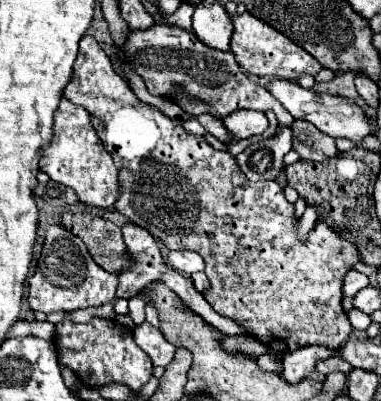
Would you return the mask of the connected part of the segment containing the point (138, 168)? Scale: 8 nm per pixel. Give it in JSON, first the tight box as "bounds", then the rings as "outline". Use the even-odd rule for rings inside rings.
{"bounds":[64,34,360,354],"outline":[[[84,34],[84,38],[80,40],[80,52],[78,52],[78,66],[74,66],[74,72],[72,72],[72,82],[66,86],[66,92],[64,92],[64,98],[70,98],[74,104],[80,104],[84,108],[88,108],[88,112],[92,114],[92,120],[94,120],[94,128],[100,136],[100,140],[104,142],[106,150],[112,154],[114,158],[114,164],[116,168],[120,170],[120,180],[122,180],[122,198],[118,198],[118,204],[114,204],[114,208],[124,214],[130,222],[146,228],[156,240],[160,240],[166,248],[170,250],[192,250],[192,252],[198,252],[202,258],[204,258],[204,264],[206,264],[206,276],[210,280],[210,288],[206,292],[202,292],[202,296],[212,304],[214,310],[218,310],[222,316],[228,316],[232,318],[234,322],[238,322],[246,334],[254,336],[258,342],[266,344],[268,348],[272,348],[274,352],[280,352],[280,354],[288,354],[288,352],[294,352],[302,346],[328,346],[330,350],[338,350],[342,348],[346,342],[348,342],[348,336],[352,332],[352,324],[342,308],[342,282],[344,282],[344,276],[346,272],[360,260],[360,252],[358,252],[358,246],[344,240],[338,232],[332,230],[332,226],[328,226],[322,218],[316,220],[314,228],[308,232],[308,238],[306,240],[300,240],[298,238],[298,228],[300,228],[300,220],[294,216],[294,204],[286,200],[282,188],[278,182],[274,180],[262,180],[262,182],[248,182],[246,176],[242,176],[242,170],[236,162],[236,158],[228,152],[222,152],[222,150],[216,150],[212,148],[202,136],[192,136],[188,134],[180,124],[174,124],[168,116],[164,116],[158,108],[150,106],[150,104],[144,104],[136,98],[136,94],[130,90],[128,82],[114,72],[112,68],[112,62],[110,58],[106,56],[106,52],[102,50],[102,46],[94,40],[94,36],[90,34]]]}

